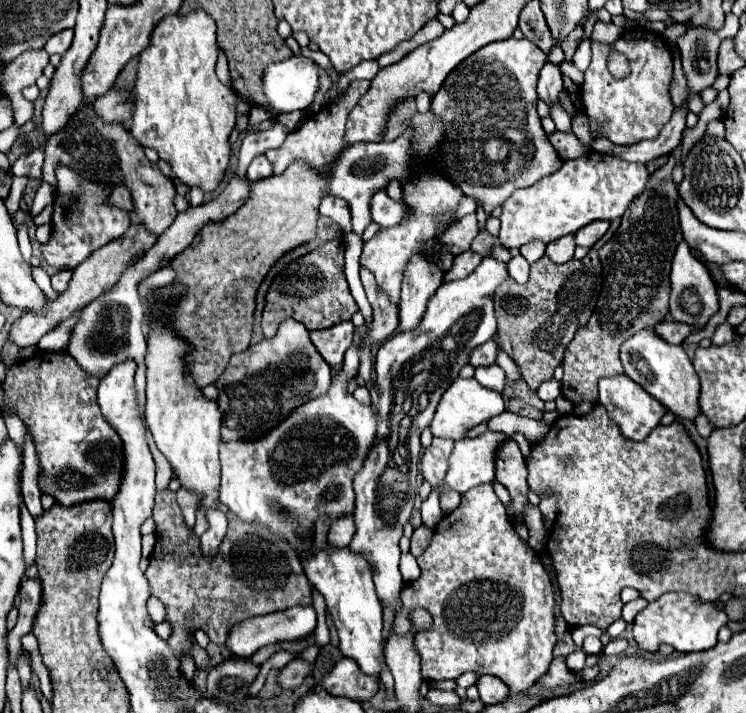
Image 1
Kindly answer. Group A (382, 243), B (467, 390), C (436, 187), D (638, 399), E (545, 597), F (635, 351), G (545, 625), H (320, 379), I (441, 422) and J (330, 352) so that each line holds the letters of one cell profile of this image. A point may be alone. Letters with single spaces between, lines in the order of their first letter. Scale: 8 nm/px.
A C
B I
D
E G
F
H
J

